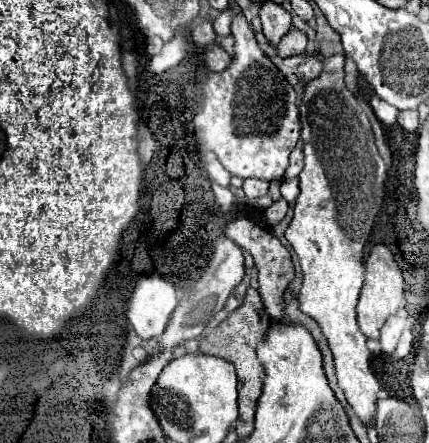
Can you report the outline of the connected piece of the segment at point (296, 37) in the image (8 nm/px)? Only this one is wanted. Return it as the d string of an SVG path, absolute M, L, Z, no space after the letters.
M290 28L290 32L280 40L280 44L276 46L276 54L280 58L288 58L288 56L294 56L294 54L302 54L306 50L306 34L296 30L296 28Z

